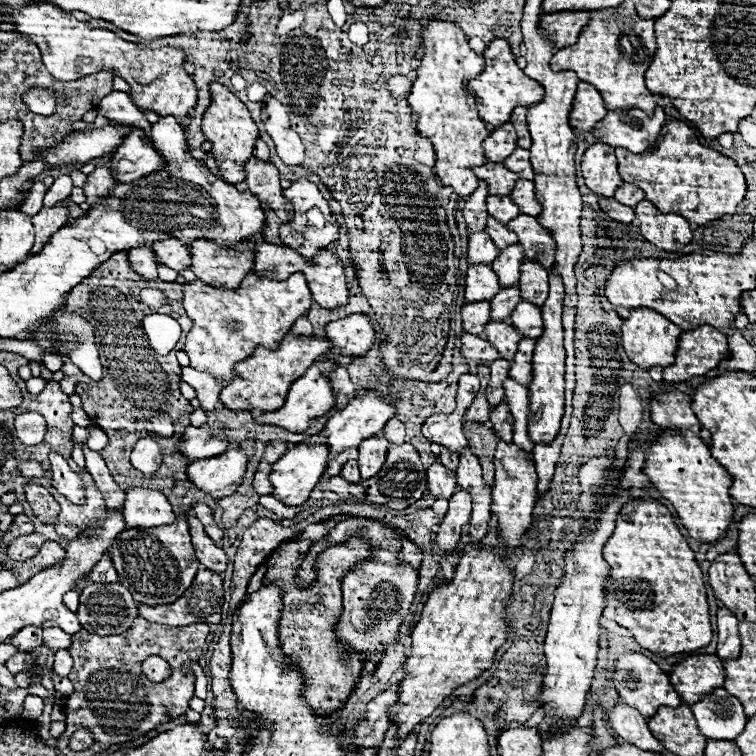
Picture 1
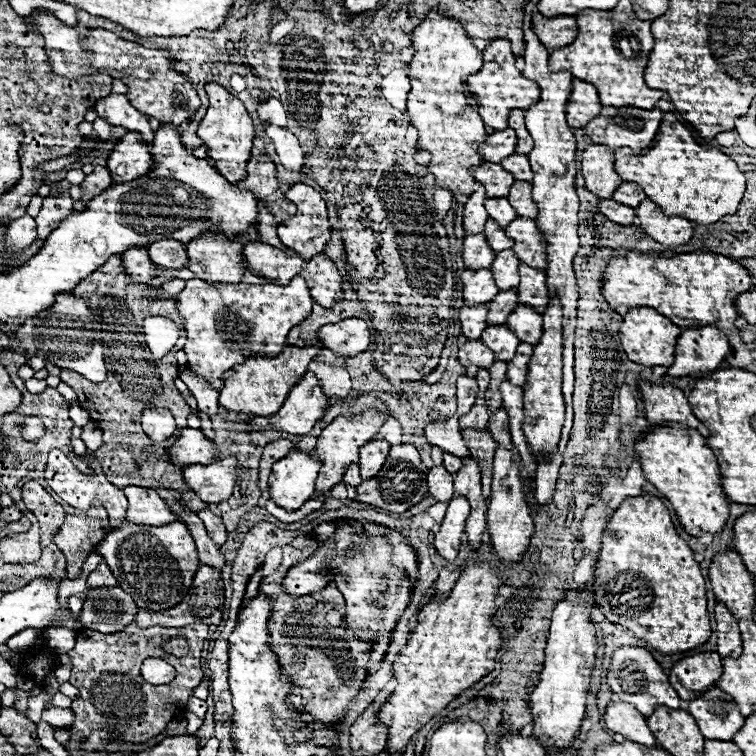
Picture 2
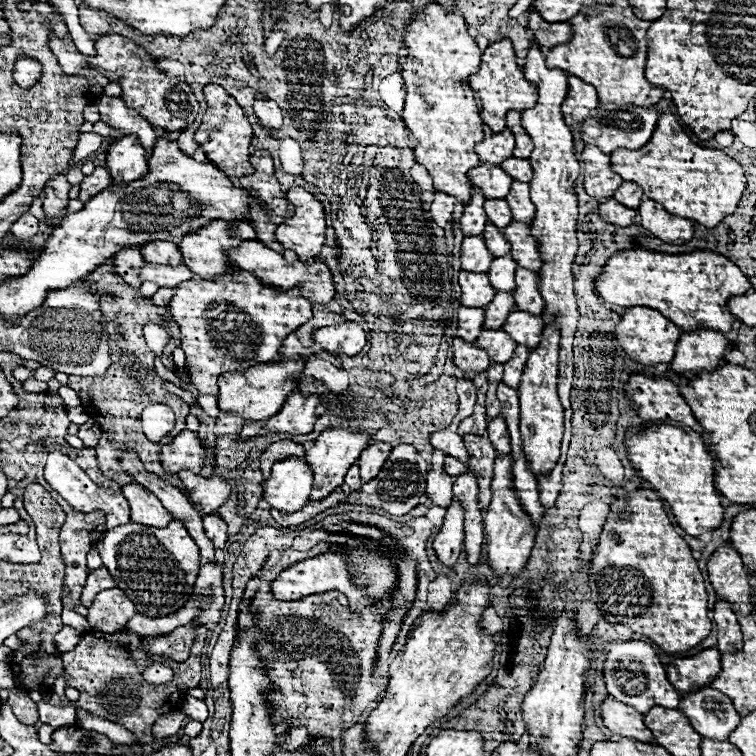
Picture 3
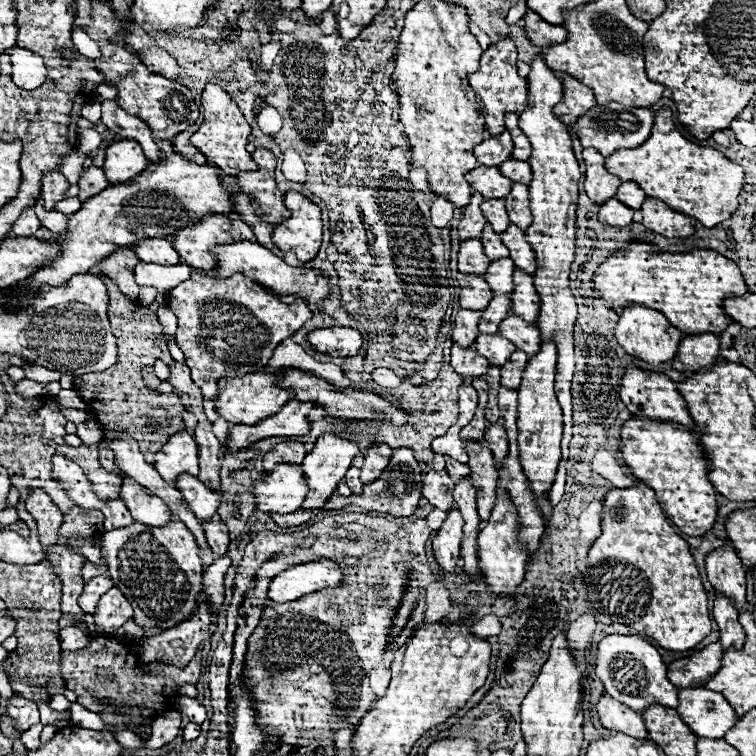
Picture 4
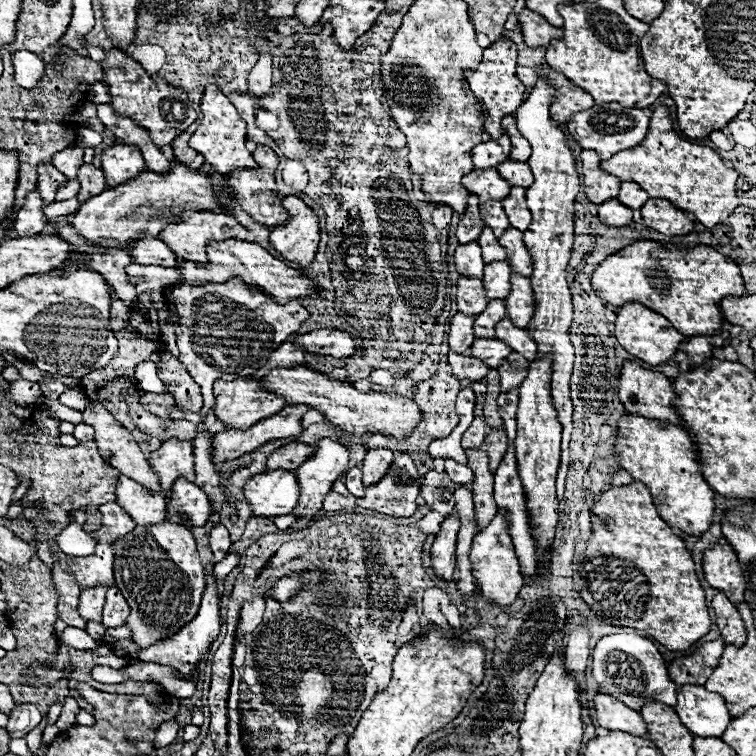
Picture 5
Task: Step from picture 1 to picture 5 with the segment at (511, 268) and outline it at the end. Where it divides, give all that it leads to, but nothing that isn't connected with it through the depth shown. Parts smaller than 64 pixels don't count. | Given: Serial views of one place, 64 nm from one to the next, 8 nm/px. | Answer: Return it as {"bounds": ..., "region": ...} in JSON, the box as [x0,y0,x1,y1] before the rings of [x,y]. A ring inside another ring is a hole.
{"bounds":[484,262,510,300],"region":[[[494,262],[494,264],[486,264],[484,268],[484,290],[488,300],[494,298],[506,298],[510,292],[510,264],[508,262]]]}

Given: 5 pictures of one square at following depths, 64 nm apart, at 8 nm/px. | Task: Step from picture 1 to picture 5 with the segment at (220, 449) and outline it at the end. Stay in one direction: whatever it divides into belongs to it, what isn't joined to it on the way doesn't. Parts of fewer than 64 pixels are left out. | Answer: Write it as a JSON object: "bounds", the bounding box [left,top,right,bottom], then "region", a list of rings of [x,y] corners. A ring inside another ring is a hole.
{"bounds":[148,440,194,490],"region":[[[166,440],[148,458],[152,470],[160,476],[164,490],[172,488],[178,478],[194,480],[194,454],[190,440]]]}

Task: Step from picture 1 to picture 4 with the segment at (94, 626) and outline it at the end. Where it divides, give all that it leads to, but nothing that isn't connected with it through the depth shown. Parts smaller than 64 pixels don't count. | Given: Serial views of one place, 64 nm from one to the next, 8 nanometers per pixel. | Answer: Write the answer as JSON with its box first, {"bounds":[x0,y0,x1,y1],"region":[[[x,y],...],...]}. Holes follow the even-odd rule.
{"bounds":[94,588,132,632],"region":[[[110,588],[98,604],[98,612],[94,614],[96,624],[106,630],[106,632],[114,632],[118,630],[124,622],[128,622],[132,618],[132,606],[126,600],[126,596],[118,590],[118,588]]]}

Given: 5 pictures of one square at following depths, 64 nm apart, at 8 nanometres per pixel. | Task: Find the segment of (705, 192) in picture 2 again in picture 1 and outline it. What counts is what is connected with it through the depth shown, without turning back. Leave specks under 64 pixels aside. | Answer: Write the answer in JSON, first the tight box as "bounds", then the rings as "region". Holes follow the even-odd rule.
{"bounds":[618,122,746,224],"region":[[[666,122],[658,142],[646,154],[632,154],[618,148],[618,172],[624,182],[636,184],[646,192],[660,212],[676,212],[694,224],[708,224],[720,216],[734,214],[746,194],[746,180],[734,160],[698,142],[692,128],[684,122]]]}

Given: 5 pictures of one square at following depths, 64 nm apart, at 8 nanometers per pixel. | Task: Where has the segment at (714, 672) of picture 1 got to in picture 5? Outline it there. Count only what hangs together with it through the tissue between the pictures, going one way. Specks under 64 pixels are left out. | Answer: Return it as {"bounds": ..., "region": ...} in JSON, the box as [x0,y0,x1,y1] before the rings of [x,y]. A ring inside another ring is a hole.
{"bounds":[668,638,726,686],"region":[[[722,638],[712,640],[712,642],[704,642],[692,656],[678,658],[678,660],[674,660],[668,666],[670,678],[678,686],[684,686],[684,684],[698,684],[698,686],[702,686],[708,680],[710,672],[716,668],[718,658],[722,656],[724,646],[726,644],[724,644]]]}

